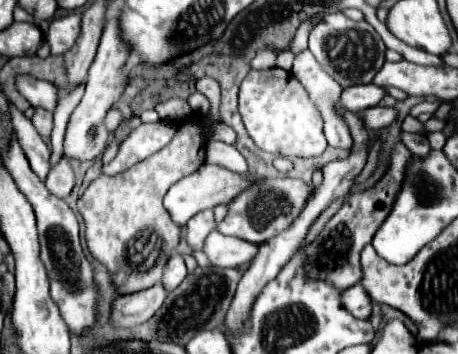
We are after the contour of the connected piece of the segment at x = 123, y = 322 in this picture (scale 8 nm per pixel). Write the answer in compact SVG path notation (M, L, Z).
M158 282L148 290L140 290L136 294L124 294L116 298L112 306L112 324L114 326L138 326L154 316L154 312L162 306L168 292Z

